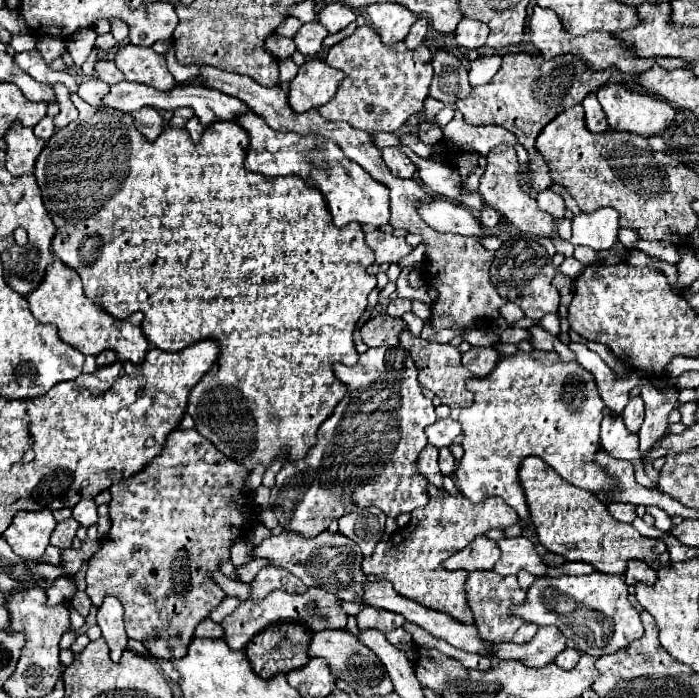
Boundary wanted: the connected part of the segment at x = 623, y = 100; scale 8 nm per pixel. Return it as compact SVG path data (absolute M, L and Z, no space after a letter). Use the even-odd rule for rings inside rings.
M605 85L597 91L597 99L605 111L607 123L611 129L615 131L627 131L633 135L641 135L641 137L653 137L653 135L661 135L673 121L675 111L669 103L653 99L651 95L641 95L641 93L633 93L629 89L625 89L623 85Z

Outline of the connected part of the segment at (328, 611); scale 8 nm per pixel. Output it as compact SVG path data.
M307 587L307 591L299 595L291 595L285 591L273 591L263 601L241 601L239 607L231 615L227 615L221 623L225 631L223 639L229 645L229 649L241 651L257 633L261 633L263 629L275 623L301 623L309 631L317 633L323 629L345 629L347 613L343 611L339 599L333 593L323 591L319 587Z

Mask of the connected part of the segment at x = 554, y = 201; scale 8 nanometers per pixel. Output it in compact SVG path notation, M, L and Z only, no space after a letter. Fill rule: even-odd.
M551 189L541 191L537 195L537 203L539 203L539 207L543 211L551 213L555 219L563 219L565 217L565 203L563 203L563 199L557 193L553 193Z

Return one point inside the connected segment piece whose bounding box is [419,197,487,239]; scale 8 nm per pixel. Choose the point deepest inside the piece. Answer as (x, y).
(446, 217)

